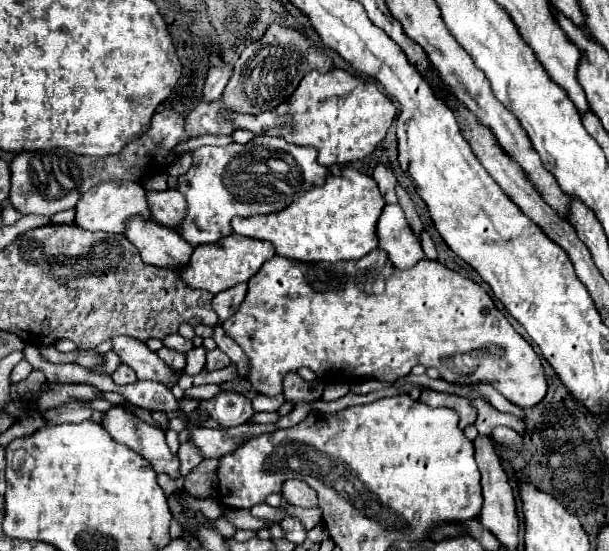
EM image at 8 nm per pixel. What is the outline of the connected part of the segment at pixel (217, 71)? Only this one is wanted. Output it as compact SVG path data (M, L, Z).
M218 65L218 67L212 67L206 75L206 81L204 81L204 89L202 89L202 101L204 103L214 103L216 99L220 99L228 79L232 75L232 65Z

